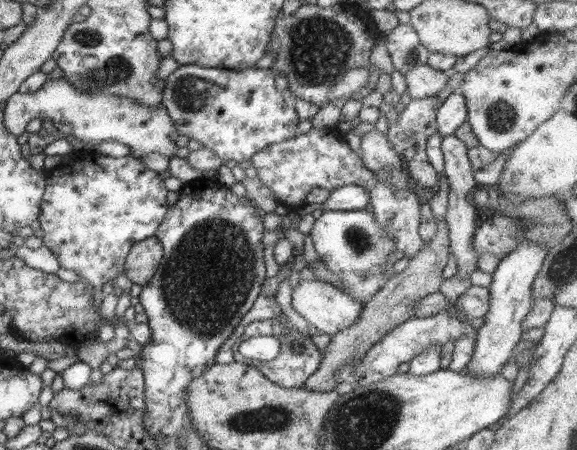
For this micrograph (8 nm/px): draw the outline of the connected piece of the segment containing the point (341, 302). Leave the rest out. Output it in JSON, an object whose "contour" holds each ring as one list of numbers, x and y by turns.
{"contour":[[300,280,298,286,292,292,292,306,310,326,315,326,320,333,328,333,331,336,344,328,356,323,363,310,364,304,350,299,348,294,320,280]]}

